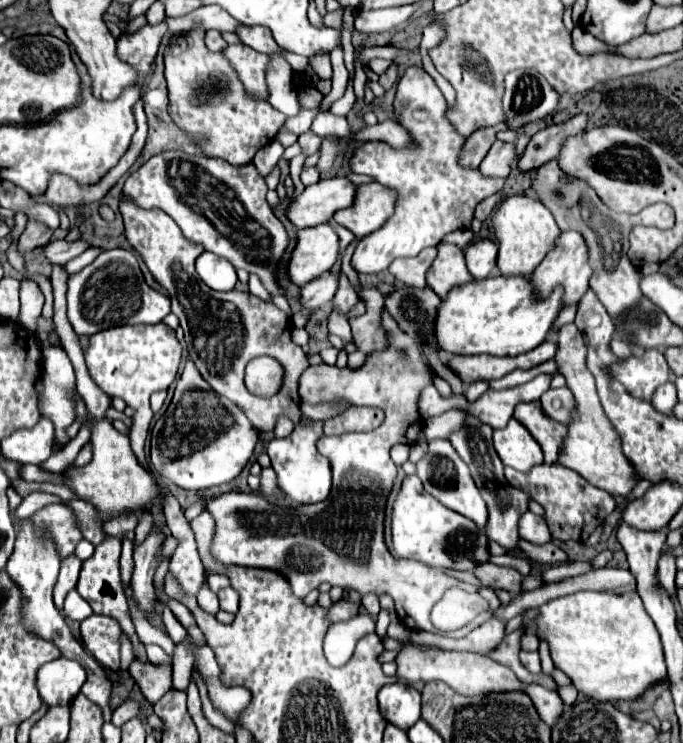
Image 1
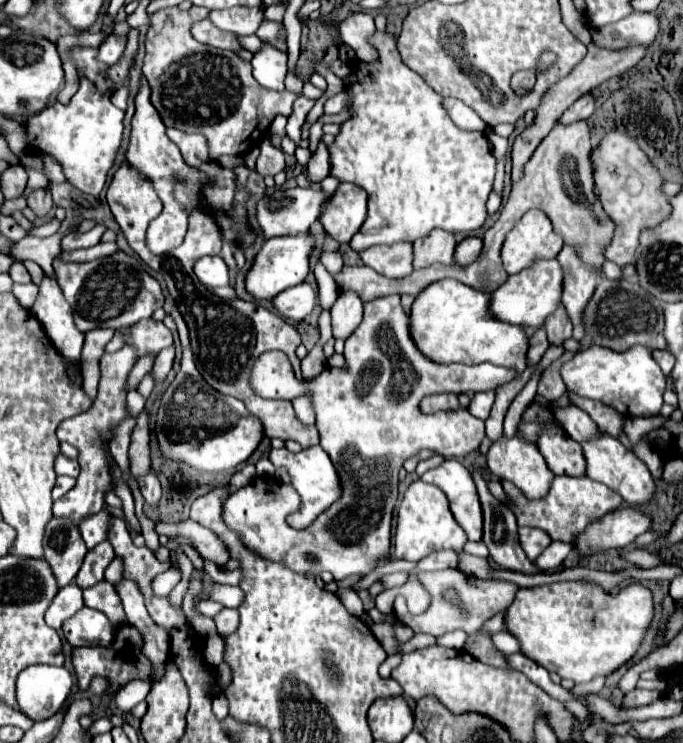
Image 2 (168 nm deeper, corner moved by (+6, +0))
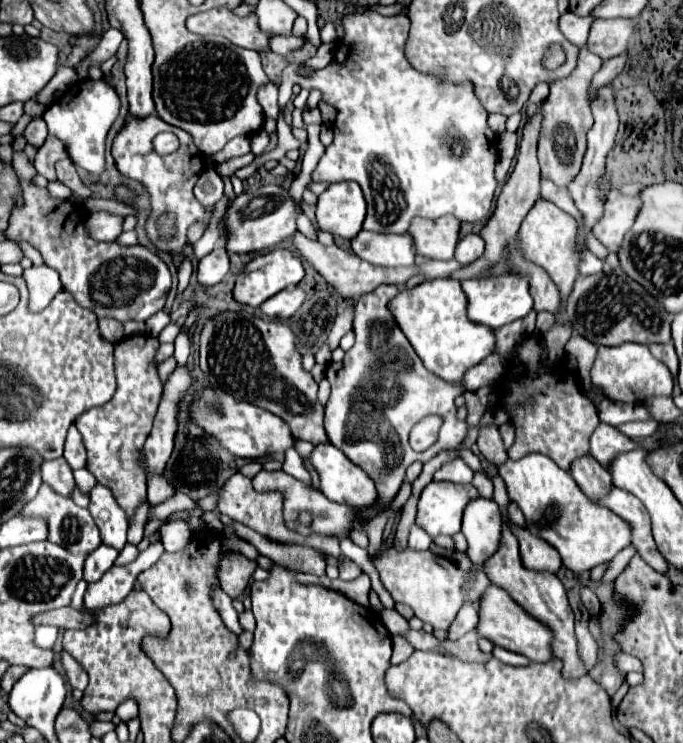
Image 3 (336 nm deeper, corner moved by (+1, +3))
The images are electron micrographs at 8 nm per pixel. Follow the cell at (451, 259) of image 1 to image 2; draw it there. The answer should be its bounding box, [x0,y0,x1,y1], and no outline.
[413,228,455,268]

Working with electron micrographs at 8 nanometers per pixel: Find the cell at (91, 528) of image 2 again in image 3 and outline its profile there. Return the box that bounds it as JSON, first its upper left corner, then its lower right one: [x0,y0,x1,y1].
[88,487,128,549]

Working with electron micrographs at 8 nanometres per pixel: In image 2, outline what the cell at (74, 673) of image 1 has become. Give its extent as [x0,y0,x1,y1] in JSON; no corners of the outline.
[15,666,73,722]

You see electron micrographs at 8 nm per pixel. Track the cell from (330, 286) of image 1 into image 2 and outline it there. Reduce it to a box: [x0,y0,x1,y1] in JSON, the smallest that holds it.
[271,282,317,322]

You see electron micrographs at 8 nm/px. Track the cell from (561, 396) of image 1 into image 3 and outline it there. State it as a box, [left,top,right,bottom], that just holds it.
[590,425,642,467]

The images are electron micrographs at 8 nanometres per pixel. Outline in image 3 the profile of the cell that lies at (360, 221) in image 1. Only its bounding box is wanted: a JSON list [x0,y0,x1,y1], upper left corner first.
[316,181,366,239]

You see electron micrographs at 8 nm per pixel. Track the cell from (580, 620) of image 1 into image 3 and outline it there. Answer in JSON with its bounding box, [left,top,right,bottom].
[478,585,554,663]

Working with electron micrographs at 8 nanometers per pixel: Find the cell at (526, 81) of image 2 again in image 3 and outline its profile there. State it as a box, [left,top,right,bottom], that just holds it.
[544,45,564,71]

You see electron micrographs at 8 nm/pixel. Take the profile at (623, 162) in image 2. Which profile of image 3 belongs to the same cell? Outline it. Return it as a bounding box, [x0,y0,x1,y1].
[594,187,640,253]

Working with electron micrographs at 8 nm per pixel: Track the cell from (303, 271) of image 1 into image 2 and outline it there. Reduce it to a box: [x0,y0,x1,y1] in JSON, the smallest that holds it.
[245,234,315,300]

